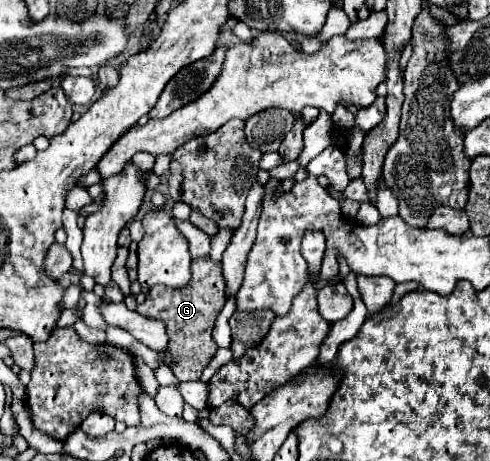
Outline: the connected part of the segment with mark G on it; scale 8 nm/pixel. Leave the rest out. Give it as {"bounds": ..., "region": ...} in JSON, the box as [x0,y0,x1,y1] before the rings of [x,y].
{"bounds":[137,256,227,382],"region":[[[203,256],[193,260],[193,276],[191,282],[179,290],[169,288],[169,286],[153,286],[149,294],[145,296],[145,302],[137,306],[137,312],[163,320],[167,324],[167,330],[171,334],[171,354],[175,356],[175,366],[173,374],[179,378],[179,382],[187,380],[199,380],[203,368],[211,362],[211,358],[217,352],[217,344],[211,336],[215,320],[227,302],[225,298],[225,278],[223,278],[223,268],[221,262],[215,262],[211,256]]]}

